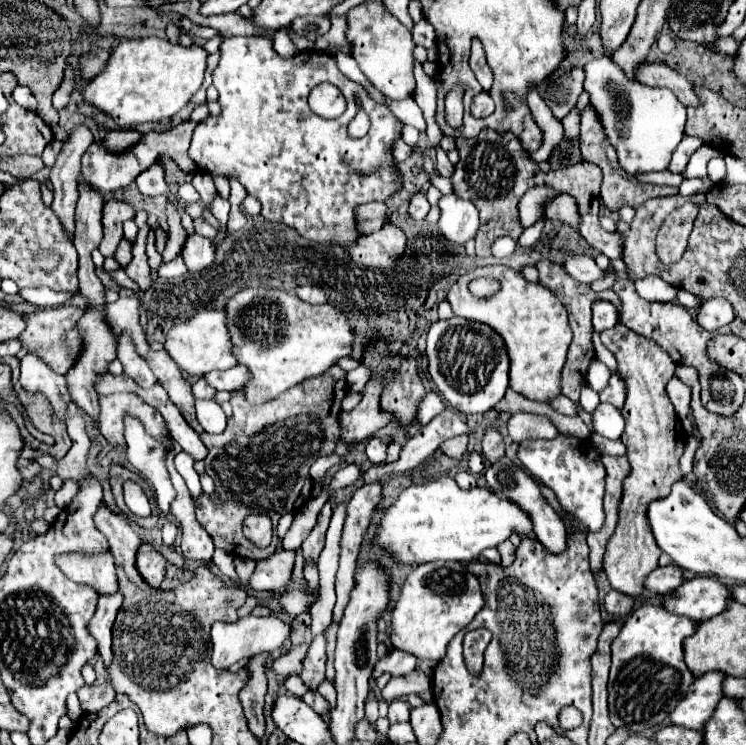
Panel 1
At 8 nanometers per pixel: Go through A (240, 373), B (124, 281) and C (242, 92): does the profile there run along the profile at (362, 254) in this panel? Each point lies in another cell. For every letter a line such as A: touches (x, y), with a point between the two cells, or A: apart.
A: apart
B: apart
C: touches (354, 241)

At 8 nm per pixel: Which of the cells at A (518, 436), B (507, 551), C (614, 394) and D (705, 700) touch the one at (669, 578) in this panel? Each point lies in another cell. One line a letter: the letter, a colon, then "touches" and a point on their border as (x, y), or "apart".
A: apart
B: apart
C: apart
D: apart

